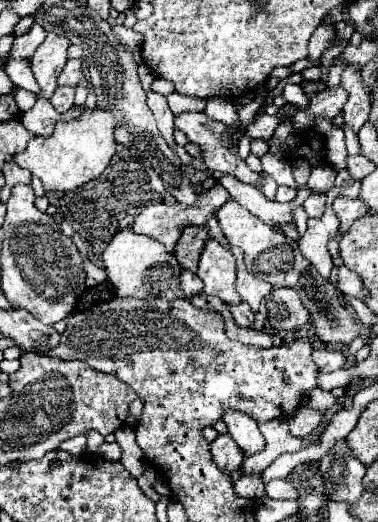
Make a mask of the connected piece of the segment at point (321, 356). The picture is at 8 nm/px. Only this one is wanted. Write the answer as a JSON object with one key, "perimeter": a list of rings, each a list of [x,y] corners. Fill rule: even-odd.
{"perimeter":[[[314,350],[312,362],[316,364],[318,372],[334,372],[344,366],[346,356],[342,352],[330,352],[330,350]]]}

